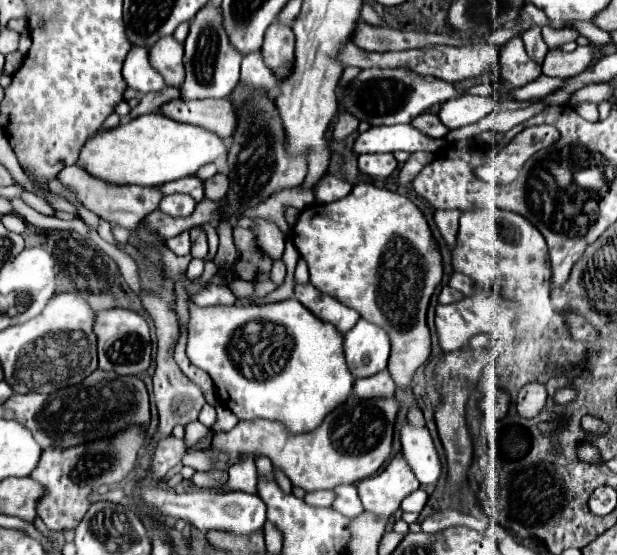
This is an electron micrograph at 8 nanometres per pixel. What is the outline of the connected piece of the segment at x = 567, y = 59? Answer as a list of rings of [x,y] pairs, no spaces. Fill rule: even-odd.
[[[578,46],[574,52],[548,50],[544,60],[544,74],[554,78],[569,78],[583,72],[593,60],[592,48]]]

